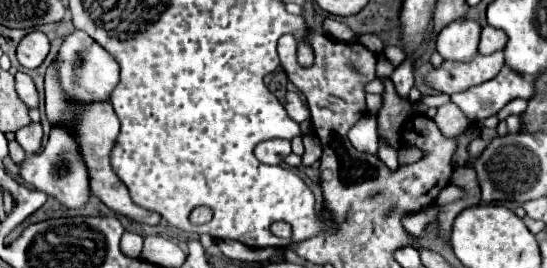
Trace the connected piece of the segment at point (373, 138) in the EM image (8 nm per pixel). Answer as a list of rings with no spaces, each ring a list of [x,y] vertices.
[[[373,114],[363,116],[363,120],[349,130],[349,140],[355,142],[357,150],[377,154],[377,118]]]

